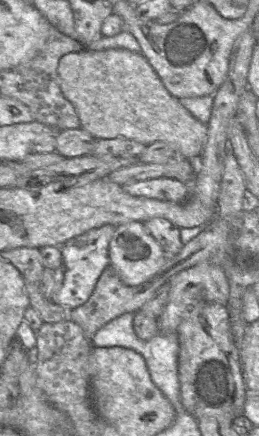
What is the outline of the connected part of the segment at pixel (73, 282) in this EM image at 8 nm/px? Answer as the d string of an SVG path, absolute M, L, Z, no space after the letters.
M105 224L73 237L61 246L64 282L54 303L75 309L88 301L101 274L110 265L109 244L115 228L114 225Z

